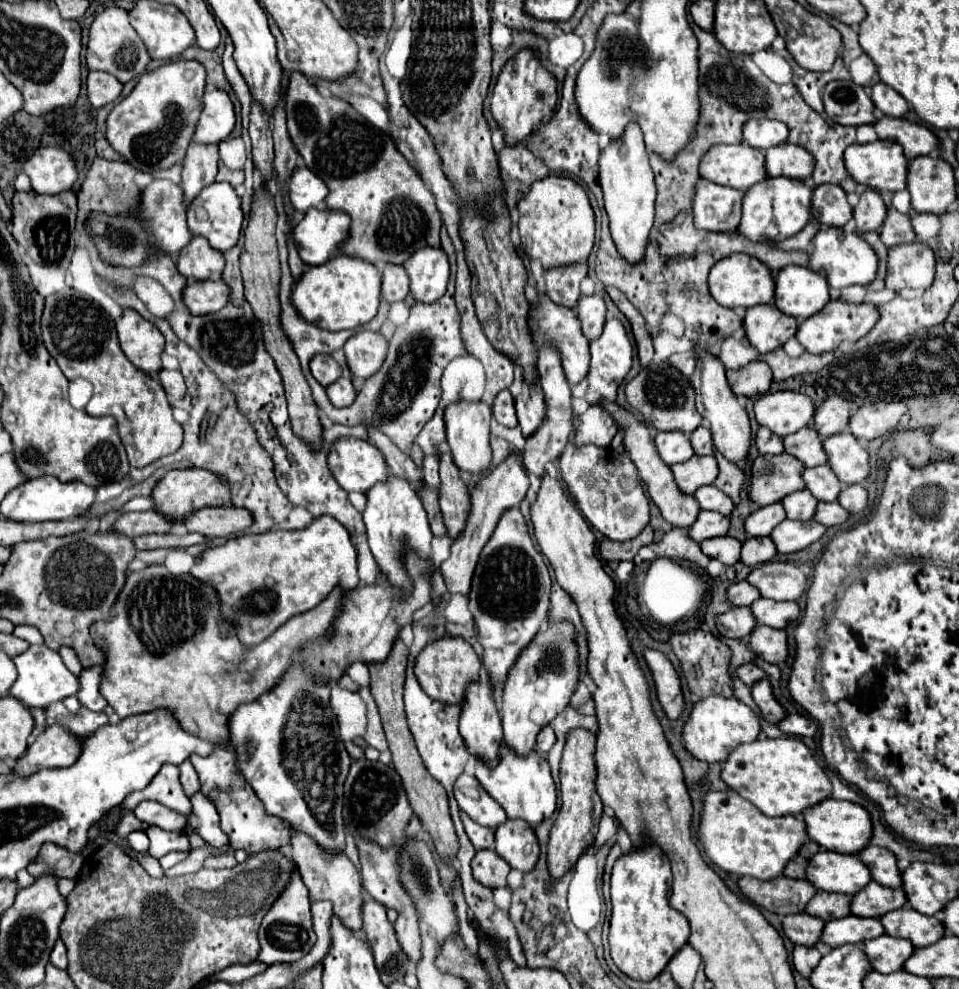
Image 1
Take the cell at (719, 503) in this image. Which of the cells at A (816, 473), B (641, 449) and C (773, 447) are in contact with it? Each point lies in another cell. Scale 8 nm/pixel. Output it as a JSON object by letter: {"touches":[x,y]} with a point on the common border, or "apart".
{"A":"apart","B":{"touches":[697,501]},"C":"apart"}

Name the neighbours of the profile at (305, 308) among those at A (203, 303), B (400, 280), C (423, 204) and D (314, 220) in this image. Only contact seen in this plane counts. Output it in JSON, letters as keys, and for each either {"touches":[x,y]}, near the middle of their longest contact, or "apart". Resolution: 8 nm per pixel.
{"A":"apart","B":{"touches":[380,284]},"C":{"touches":[363,260]},"D":{"touches":[322,262]}}

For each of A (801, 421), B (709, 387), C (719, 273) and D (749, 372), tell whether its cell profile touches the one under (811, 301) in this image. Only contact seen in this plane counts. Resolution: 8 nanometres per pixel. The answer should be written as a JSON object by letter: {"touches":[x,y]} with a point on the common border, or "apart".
{"A":"apart","B":"apart","C":{"touches":[774,289]},"D":"apart"}

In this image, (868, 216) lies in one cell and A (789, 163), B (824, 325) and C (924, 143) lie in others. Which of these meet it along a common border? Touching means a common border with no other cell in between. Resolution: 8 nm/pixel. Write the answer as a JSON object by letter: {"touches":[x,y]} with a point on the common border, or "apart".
{"A":"apart","B":"apart","C":"apart"}

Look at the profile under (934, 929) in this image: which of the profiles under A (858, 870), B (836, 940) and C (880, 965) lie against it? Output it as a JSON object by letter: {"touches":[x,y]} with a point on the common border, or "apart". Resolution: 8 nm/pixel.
{"A":"apart","B":{"touches":[882,925]},"C":{"touches":[901,937]}}

